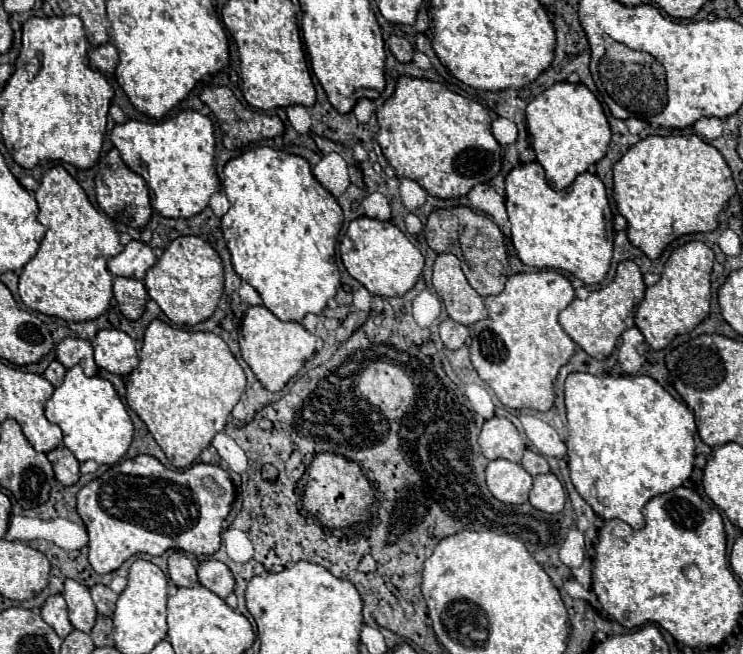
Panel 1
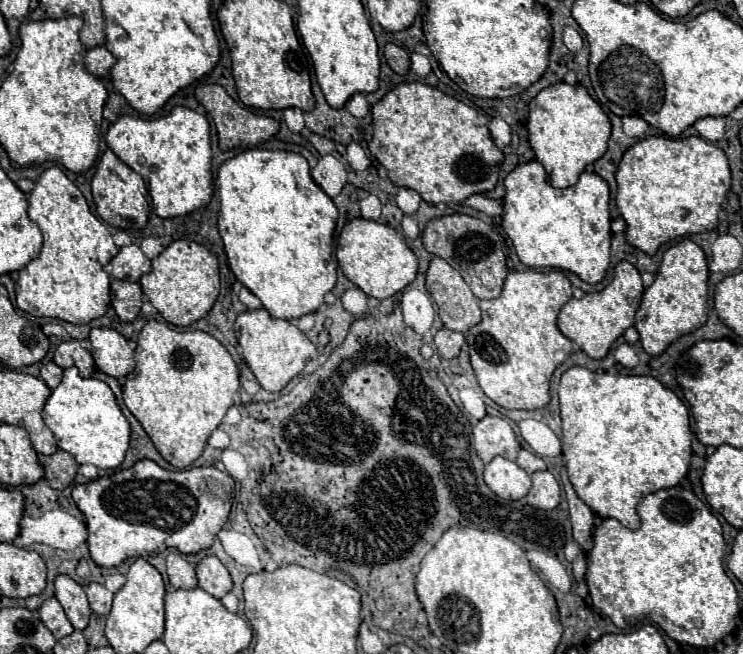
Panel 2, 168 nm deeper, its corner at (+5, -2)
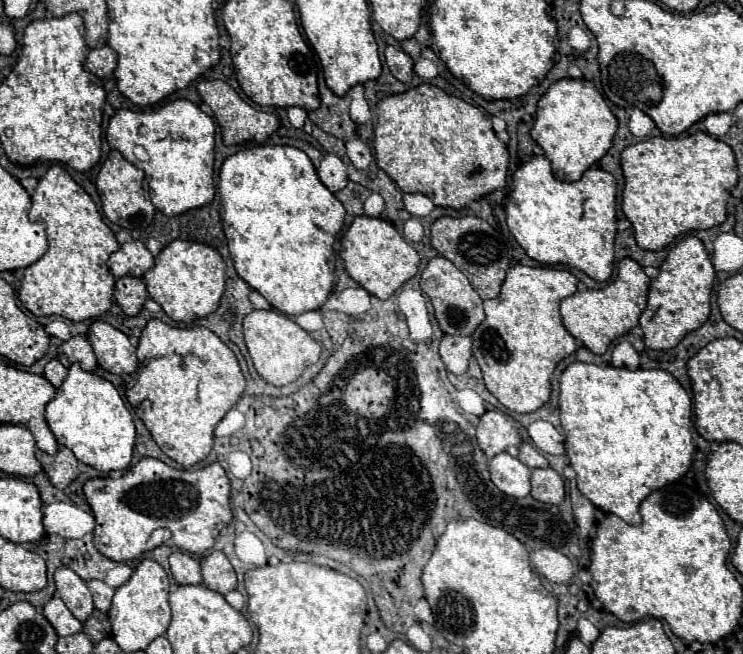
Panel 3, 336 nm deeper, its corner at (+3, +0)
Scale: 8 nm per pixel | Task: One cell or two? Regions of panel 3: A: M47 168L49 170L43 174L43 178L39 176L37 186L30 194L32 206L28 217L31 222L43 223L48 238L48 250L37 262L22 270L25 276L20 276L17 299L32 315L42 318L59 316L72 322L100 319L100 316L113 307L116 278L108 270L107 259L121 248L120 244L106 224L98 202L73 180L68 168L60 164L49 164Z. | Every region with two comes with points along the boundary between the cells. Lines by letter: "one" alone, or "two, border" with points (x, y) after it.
A: one

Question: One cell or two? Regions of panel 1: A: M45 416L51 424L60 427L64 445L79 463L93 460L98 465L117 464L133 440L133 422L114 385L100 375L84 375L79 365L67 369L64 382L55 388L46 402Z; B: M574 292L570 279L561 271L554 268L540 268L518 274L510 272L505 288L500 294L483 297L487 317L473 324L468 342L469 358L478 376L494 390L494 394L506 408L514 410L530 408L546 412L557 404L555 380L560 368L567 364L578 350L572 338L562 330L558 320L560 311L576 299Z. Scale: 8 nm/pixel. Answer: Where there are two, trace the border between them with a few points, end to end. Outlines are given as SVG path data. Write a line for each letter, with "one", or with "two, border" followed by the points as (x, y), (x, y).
A: one
B: one

